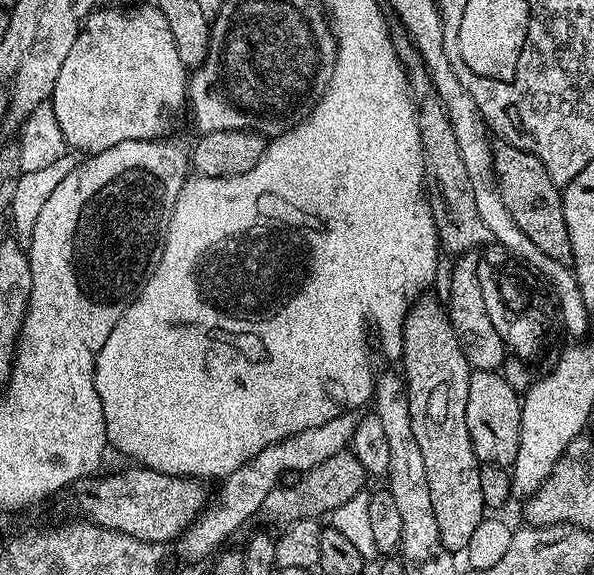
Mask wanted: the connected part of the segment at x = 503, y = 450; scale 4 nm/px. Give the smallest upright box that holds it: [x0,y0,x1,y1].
[465,369,521,467]

